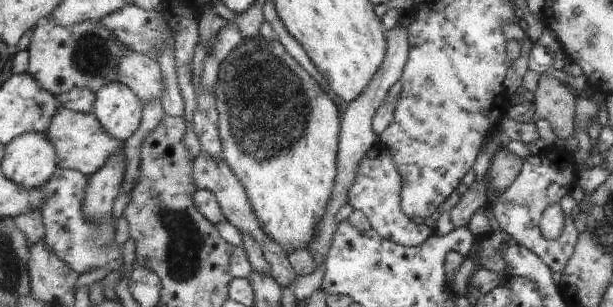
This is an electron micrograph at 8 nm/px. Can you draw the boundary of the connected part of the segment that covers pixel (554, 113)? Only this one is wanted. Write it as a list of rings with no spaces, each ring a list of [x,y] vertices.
[[[540,75],[532,105],[534,118],[546,120],[559,139],[565,141],[573,136],[575,99],[570,89],[566,89],[566,83]]]

